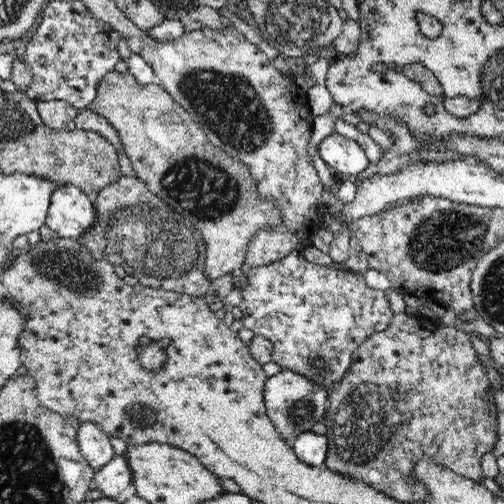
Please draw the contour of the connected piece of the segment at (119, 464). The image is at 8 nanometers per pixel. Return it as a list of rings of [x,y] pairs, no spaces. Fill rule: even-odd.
[[[125,454],[116,455],[105,467],[95,471],[92,487],[108,498],[124,500],[136,494],[129,458]]]

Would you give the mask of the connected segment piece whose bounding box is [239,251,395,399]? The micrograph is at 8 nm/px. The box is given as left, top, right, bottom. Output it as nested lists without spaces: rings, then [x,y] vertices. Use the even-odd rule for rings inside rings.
[[[299,251],[288,254],[282,260],[252,267],[245,278],[247,284],[242,288],[243,299],[239,303],[243,326],[272,342],[271,360],[282,370],[301,374],[314,385],[322,387],[328,399],[333,386],[349,372],[354,351],[371,334],[388,328],[395,315],[386,293],[368,287],[364,274],[308,262]]]

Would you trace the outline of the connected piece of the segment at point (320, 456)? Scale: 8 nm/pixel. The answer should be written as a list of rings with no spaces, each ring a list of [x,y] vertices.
[[[313,431],[299,434],[291,442],[291,448],[298,460],[311,467],[324,467],[328,450],[326,435],[318,435]]]

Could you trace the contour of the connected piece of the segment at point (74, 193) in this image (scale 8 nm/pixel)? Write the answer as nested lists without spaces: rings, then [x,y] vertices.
[[[58,185],[52,190],[46,226],[65,239],[82,236],[95,222],[95,209],[90,196],[78,186]]]

